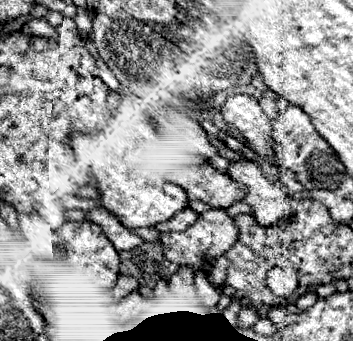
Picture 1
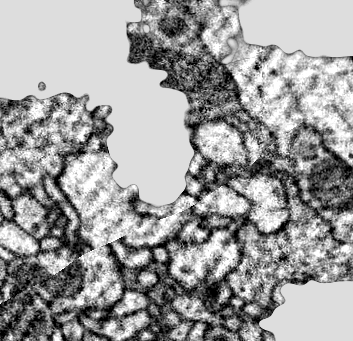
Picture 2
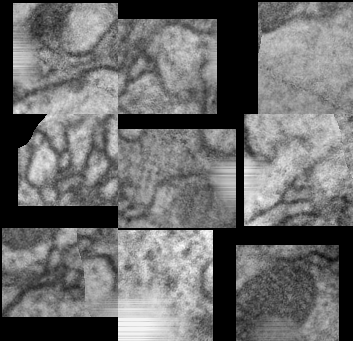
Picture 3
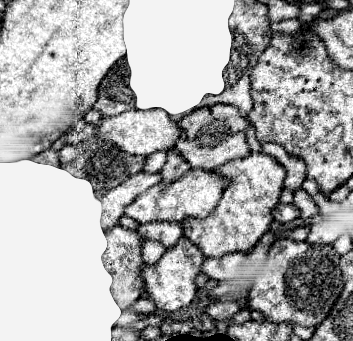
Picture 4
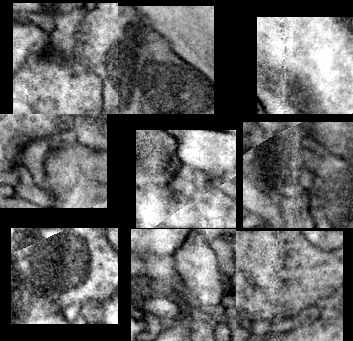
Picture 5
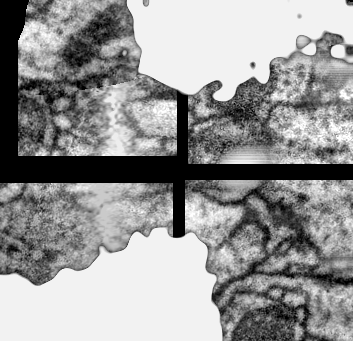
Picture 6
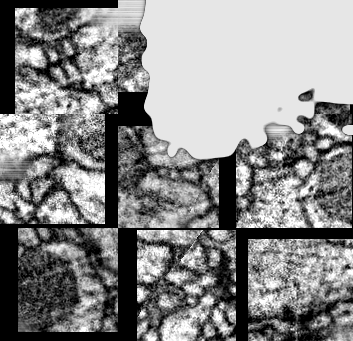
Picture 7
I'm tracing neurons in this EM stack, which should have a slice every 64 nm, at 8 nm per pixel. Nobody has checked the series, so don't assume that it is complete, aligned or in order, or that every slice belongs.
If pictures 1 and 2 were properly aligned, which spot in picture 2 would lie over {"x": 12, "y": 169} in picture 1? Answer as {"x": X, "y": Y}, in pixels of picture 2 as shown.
{"x": 5, "y": 155}

